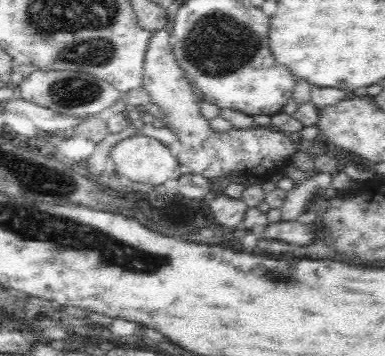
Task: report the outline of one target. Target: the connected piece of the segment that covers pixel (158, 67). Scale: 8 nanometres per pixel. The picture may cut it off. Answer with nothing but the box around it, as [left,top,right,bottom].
[142,29,297,184]

